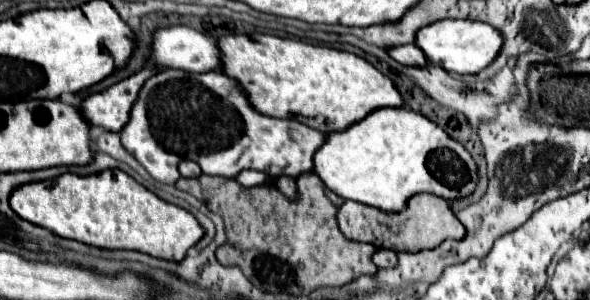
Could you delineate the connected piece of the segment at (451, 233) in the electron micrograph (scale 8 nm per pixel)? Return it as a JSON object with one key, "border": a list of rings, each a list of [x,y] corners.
{"border":[[[431,193],[413,195],[403,211],[391,211],[391,213],[357,201],[345,201],[339,209],[339,229],[351,241],[371,243],[377,249],[385,247],[391,251],[411,251],[411,253],[437,247],[445,239],[463,239],[465,235],[465,227],[451,213],[447,201]]]}

